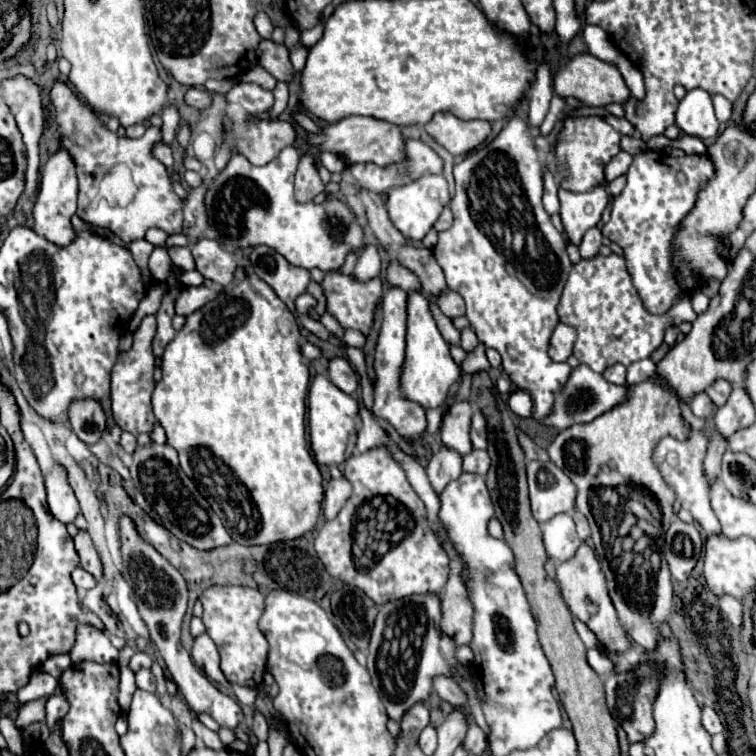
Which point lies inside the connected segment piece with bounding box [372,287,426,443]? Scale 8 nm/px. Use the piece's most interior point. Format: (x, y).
(407, 418)

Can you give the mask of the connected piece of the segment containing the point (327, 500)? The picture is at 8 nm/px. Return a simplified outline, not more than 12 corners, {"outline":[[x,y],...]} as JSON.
{"outline":[[346,477],[332,479],[324,493],[324,517],[336,517],[350,495]]}

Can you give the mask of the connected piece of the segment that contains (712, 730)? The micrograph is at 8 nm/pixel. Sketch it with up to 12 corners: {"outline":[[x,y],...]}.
{"outline":[[702,707],[702,725],[710,735],[724,731],[712,707]]}

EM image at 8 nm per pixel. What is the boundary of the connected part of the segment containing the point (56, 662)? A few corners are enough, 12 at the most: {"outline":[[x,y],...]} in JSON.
{"outline":[[69,653],[54,655],[36,671],[46,671],[52,677],[72,665]]}

